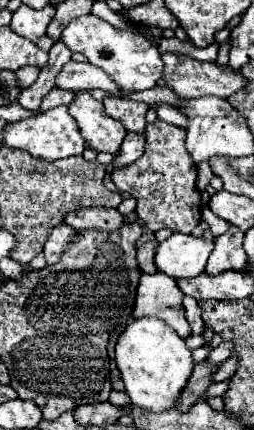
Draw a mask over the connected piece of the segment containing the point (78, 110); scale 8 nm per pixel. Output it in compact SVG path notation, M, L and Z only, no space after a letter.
M88 90L74 92L74 98L68 104L68 112L78 122L82 138L96 152L116 154L126 132L124 126L112 118L108 118L104 104L90 96Z

